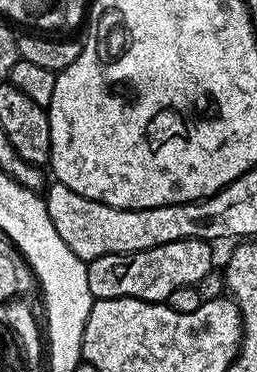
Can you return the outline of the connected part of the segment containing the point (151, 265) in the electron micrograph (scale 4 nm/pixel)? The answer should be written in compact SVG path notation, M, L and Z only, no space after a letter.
M181 239L177 243L161 243L161 247L149 247L149 251L101 255L87 262L89 291L95 299L126 297L135 303L166 302L173 291L198 286L199 282L207 279L213 271L214 265L211 264L215 261L211 249L212 246L206 241Z

